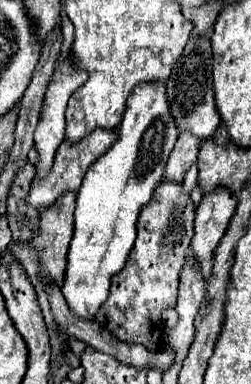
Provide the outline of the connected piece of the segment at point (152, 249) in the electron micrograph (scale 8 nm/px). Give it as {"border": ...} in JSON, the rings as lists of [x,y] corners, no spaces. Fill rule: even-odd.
{"border":[[[170,180],[158,184],[152,200],[142,206],[134,248],[130,250],[122,272],[112,278],[110,296],[96,314],[96,322],[118,340],[136,342],[150,350],[160,350],[160,314],[164,308],[174,308],[178,300],[178,276],[194,236],[194,210],[196,206],[190,200],[190,194],[184,192],[182,184]]]}

